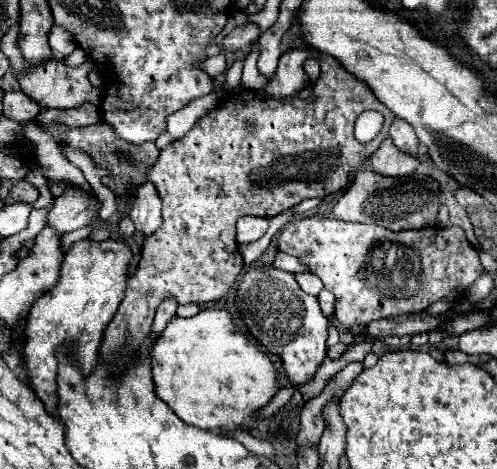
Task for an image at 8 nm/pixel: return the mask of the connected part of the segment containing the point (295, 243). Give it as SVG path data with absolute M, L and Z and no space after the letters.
M311 216L299 222L289 222L279 236L279 250L299 258L309 270L321 278L325 290L335 294L335 320L345 326L367 326L371 320L417 314L433 302L463 300L467 286L481 276L477 252L469 246L465 232L459 226L429 226L411 232L389 232L373 224L353 224L325 216Z

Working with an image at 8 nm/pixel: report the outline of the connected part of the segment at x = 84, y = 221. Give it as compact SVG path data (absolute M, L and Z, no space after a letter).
M67 188L63 196L55 198L45 224L59 234L79 230L91 224L99 214L99 202L95 196L89 196L77 188Z

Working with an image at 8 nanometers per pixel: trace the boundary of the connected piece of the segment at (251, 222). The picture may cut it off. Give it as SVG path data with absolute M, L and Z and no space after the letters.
M245 216L237 220L237 244L249 244L259 240L267 232L267 218Z

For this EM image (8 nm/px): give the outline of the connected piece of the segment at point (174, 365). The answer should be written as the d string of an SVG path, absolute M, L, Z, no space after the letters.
M205 308L199 314L191 318L175 316L165 330L153 340L149 348L149 360L151 360L151 374L155 384L155 394L187 424L193 424L201 430L233 430L237 426L245 426L251 430L253 436L279 428L279 422L275 418L267 420L255 420L255 410L265 406L271 396L279 390L277 374L271 364L271 360L261 352L257 344L251 344L245 334L233 324L233 318L227 310L219 308Z

